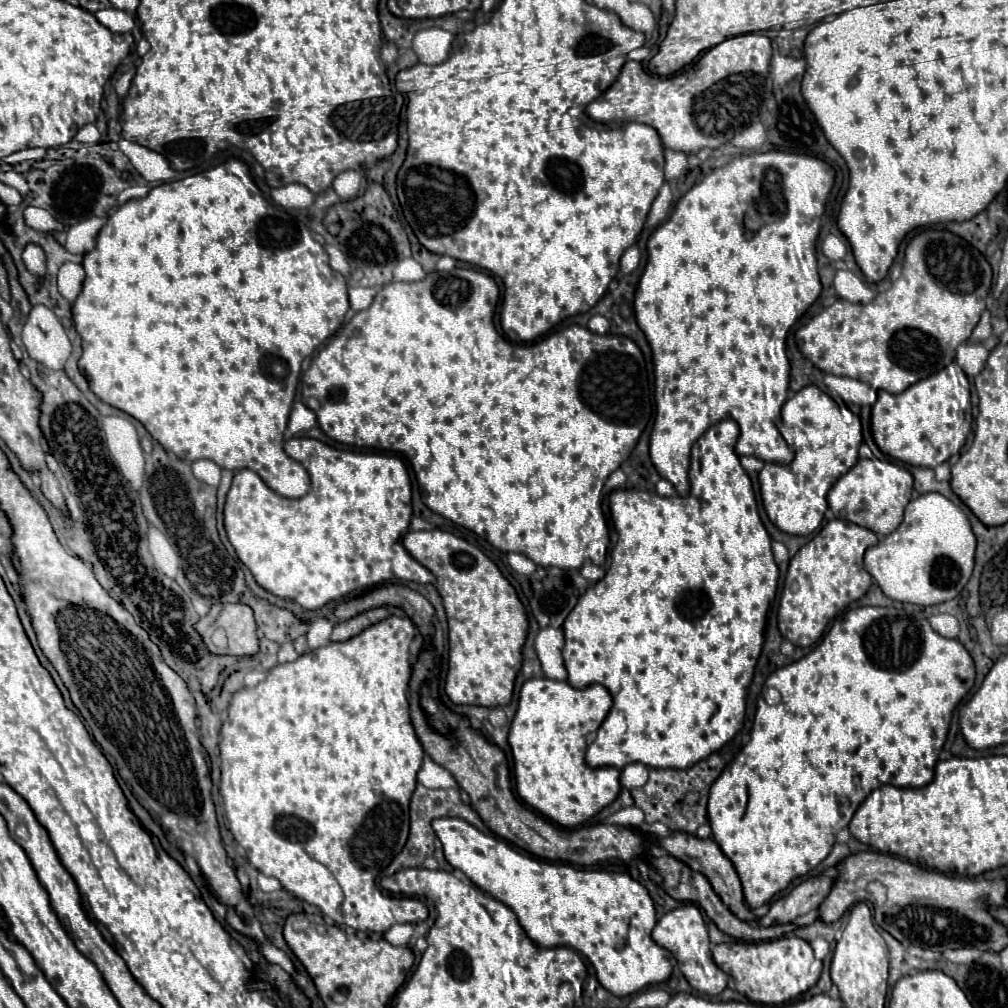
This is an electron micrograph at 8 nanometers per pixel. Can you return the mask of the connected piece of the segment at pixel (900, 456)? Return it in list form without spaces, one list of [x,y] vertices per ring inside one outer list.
[[[958,363],[910,385],[900,395],[878,391],[878,401],[872,407],[872,433],[878,449],[905,465],[934,469],[960,453],[970,429],[970,381]]]

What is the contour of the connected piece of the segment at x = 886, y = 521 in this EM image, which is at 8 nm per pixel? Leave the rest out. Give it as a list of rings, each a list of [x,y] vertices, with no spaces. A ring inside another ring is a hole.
[[[860,459],[828,493],[828,507],[836,519],[844,519],[874,531],[876,535],[888,535],[902,523],[904,507],[912,499],[914,479],[904,465],[893,461]]]

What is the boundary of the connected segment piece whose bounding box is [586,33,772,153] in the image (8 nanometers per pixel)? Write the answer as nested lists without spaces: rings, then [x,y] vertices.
[[[758,33],[726,39],[700,57],[700,65],[674,77],[654,77],[638,61],[626,61],[618,79],[588,107],[586,113],[600,123],[632,119],[654,127],[666,149],[698,153],[704,147],[728,143],[736,131],[760,119],[766,111],[766,83],[772,43]]]

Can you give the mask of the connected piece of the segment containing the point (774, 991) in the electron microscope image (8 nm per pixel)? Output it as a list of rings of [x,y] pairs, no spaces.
[[[780,937],[760,943],[720,943],[712,947],[716,965],[736,981],[736,991],[746,995],[754,1003],[764,1005],[782,1005],[806,993],[822,973],[822,961],[814,957],[814,951],[808,941],[800,937]]]

